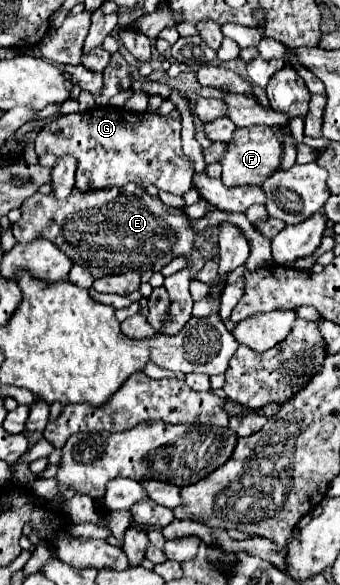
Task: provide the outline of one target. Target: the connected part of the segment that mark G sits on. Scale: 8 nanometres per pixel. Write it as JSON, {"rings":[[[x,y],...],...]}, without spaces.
{"rings":[[[96,106],[84,114],[66,114],[58,122],[46,126],[44,130],[38,132],[36,136],[36,154],[52,152],[58,158],[62,156],[74,156],[78,160],[78,170],[76,170],[76,184],[80,192],[90,192],[90,190],[104,190],[104,188],[114,188],[114,186],[126,186],[126,184],[138,184],[140,188],[156,186],[158,190],[184,196],[188,190],[192,190],[192,178],[194,178],[194,166],[192,162],[184,156],[182,152],[182,142],[180,142],[180,112],[172,110],[168,116],[158,116],[158,114],[148,114],[148,112],[128,112],[126,108],[118,106]]]}

